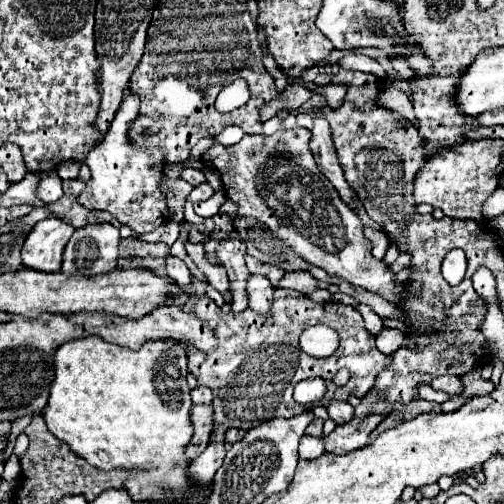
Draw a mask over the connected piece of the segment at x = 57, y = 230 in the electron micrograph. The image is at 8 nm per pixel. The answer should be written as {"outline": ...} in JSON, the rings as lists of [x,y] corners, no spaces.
{"outline":[[[59,219],[39,221],[25,239],[21,251],[23,265],[37,271],[59,271],[63,249],[73,231],[73,225]]]}

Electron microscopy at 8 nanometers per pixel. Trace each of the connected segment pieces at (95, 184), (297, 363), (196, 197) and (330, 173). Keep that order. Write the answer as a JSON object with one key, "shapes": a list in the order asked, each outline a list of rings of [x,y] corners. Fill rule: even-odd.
{"shapes":[[[[127,89],[123,95],[123,103],[109,125],[107,135],[91,147],[85,163],[91,169],[91,179],[87,187],[81,191],[77,201],[87,209],[103,209],[109,211],[119,223],[131,227],[137,233],[155,231],[159,225],[169,221],[169,209],[165,201],[165,193],[161,191],[163,179],[163,147],[139,147],[129,139],[129,125],[139,117],[139,97]]],[[[275,289],[275,303],[271,319],[263,319],[255,315],[255,311],[245,309],[243,313],[225,315],[209,297],[191,297],[185,303],[187,309],[193,311],[195,317],[203,319],[217,337],[217,351],[205,353],[197,347],[189,345],[189,371],[197,377],[197,383],[207,385],[213,391],[213,433],[207,449],[195,457],[187,467],[187,479],[195,487],[207,487],[213,481],[215,471],[221,467],[225,459],[225,431],[231,427],[253,429],[259,423],[275,417],[295,417],[305,411],[311,411],[315,405],[327,405],[333,399],[347,401],[347,397],[357,395],[365,397],[373,385],[377,375],[387,369],[393,361],[393,355],[385,355],[377,349],[375,337],[365,329],[363,319],[355,307],[327,301],[317,303],[307,295],[295,289]],[[311,325],[327,325],[339,333],[339,349],[331,357],[309,357],[303,355],[299,347],[299,335]],[[347,369],[351,373],[347,385],[339,387],[333,383],[337,371]],[[307,377],[323,377],[327,381],[327,393],[319,403],[301,405],[293,399],[293,387]]],[[[201,183],[201,185],[197,185],[197,187],[189,193],[187,201],[191,201],[191,203],[195,203],[195,201],[205,201],[205,199],[209,199],[211,195],[213,195],[211,185],[209,185],[209,183]]],[[[315,113],[313,115],[315,119],[315,125],[311,129],[311,141],[309,141],[309,147],[311,147],[311,153],[321,169],[321,173],[331,181],[331,185],[339,191],[341,199],[353,209],[357,211],[357,205],[355,205],[355,199],[353,199],[353,189],[351,185],[345,181],[343,177],[343,169],[337,161],[337,153],[335,153],[335,147],[333,147],[333,141],[331,141],[331,131],[329,131],[329,123],[327,119],[321,115],[321,113]]]]}

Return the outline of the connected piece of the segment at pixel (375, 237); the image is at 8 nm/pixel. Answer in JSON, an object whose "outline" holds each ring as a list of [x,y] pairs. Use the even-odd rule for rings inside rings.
{"outline":[[[365,227],[365,237],[373,243],[373,257],[377,261],[383,261],[389,249],[389,237],[381,229],[375,229],[375,227]]]}

